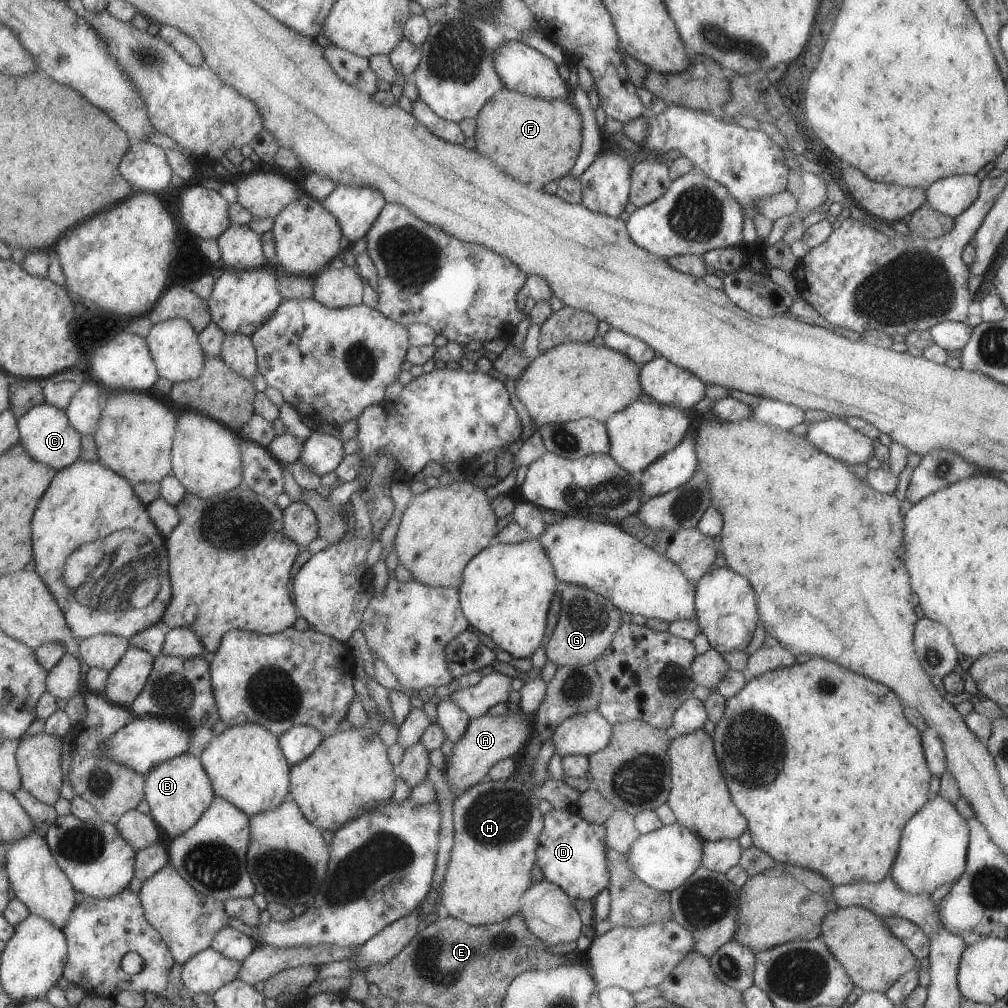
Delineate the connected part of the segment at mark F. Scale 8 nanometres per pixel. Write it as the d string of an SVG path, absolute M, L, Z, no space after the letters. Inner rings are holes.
M503 88L493 94L475 116L475 150L491 158L505 174L511 174L515 180L527 182L529 186L543 186L551 180L558 180L569 173L580 154L582 123L578 111L570 99L543 100L531 98L514 90Z

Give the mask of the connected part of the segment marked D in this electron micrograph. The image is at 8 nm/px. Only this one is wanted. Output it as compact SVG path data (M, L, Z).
M574 807L552 808L543 815L543 824L534 853L544 879L563 890L571 901L593 901L596 894L608 888L609 884L605 829L601 825L585 822Z

